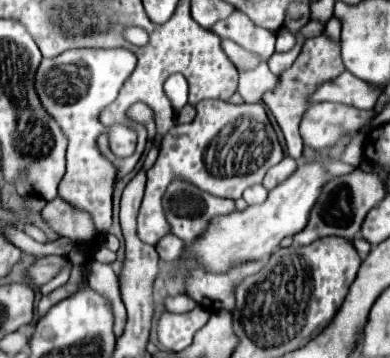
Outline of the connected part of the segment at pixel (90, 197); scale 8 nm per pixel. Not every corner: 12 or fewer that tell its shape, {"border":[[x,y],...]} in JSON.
{"border":[[75,48],[35,72],[69,140],[59,198],[111,228],[117,168],[99,114],[135,70],[125,48]]}

